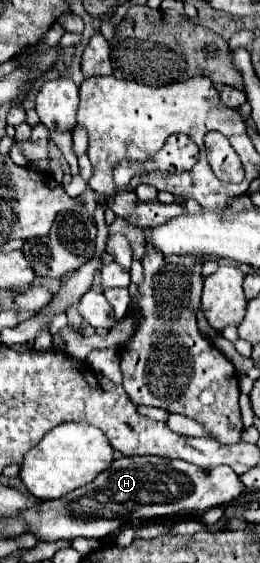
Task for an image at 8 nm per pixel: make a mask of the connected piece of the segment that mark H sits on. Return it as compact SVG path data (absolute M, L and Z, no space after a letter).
M120 457L102 471L92 483L52 501L42 501L18 515L38 541L70 541L74 537L104 539L120 531L130 517L152 519L176 513L206 511L216 505L230 503L244 491L240 477L228 467L202 469L188 461L166 457Z

